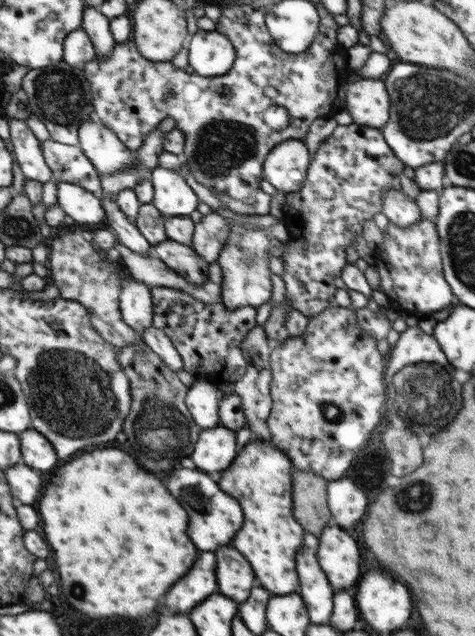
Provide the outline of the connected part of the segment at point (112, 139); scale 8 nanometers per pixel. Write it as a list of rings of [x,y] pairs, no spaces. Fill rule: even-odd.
[[[89,117],[80,126],[80,147],[84,153],[92,160],[96,166],[96,170],[101,175],[113,174],[127,167],[147,167],[149,170],[154,169],[158,164],[158,157],[163,151],[164,133],[154,130],[145,138],[144,144],[137,150],[129,150],[128,147],[121,142],[114,130],[111,130],[99,118]]]

